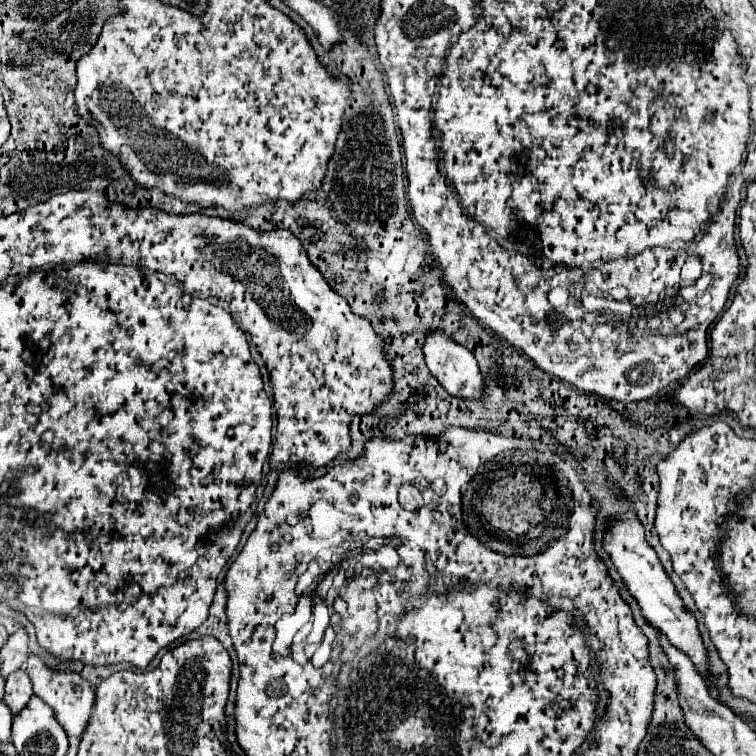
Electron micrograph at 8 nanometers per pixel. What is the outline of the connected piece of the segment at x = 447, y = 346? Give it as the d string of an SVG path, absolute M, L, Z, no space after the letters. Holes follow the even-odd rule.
M432 331L426 337L424 343L424 357L426 357L426 365L430 369L430 373L438 379L438 383L454 397L462 397L462 399L474 399L474 401L484 401L486 397L486 381L484 375L478 367L476 357L462 345L454 343L448 335L444 335L442 331ZM464 389L464 395L460 395Z

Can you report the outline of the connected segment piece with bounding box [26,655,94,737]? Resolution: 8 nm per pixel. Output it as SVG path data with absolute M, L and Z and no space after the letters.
M30 655L26 661L26 673L32 679L34 695L38 695L44 703L48 703L54 709L54 715L62 729L68 733L68 737L80 737L82 729L86 729L86 723L92 713L94 703L94 691L86 679L82 679L78 673L64 673L64 671L52 671L48 669L36 655Z

